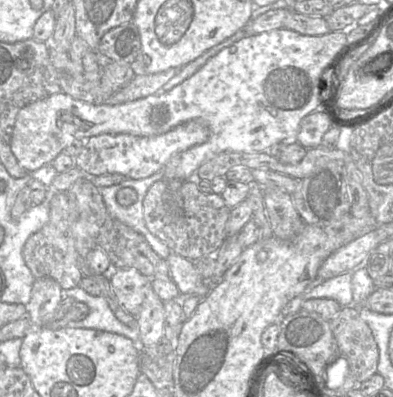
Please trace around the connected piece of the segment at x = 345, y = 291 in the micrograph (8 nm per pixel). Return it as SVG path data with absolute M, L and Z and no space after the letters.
M345 272L325 281L317 281L316 277L316 283L313 284L303 295L298 296L303 296L303 300L315 298L330 298L335 300L341 307L354 306L351 288L351 277L352 272Z

